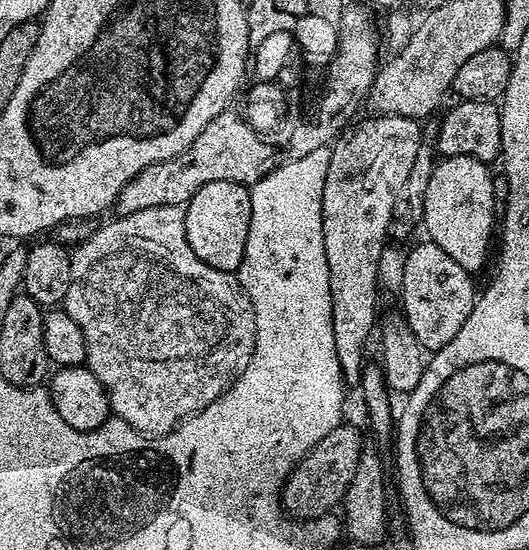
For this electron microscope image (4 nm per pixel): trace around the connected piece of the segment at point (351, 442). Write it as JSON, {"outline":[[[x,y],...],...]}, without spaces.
{"outline":[[[342,424],[327,432],[323,440],[316,442],[305,453],[305,457],[290,472],[281,489],[281,504],[286,515],[298,520],[308,520],[336,511],[345,501],[347,488],[351,488],[351,480],[359,468],[362,449],[361,434],[353,426]]]}

